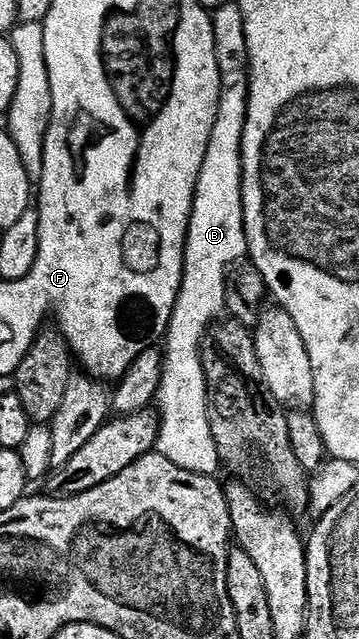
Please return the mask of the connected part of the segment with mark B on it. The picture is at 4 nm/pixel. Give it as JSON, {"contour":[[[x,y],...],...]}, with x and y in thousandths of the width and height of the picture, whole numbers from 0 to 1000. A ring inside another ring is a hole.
{"contour":[[[621,196],[610,208],[588,208],[588,222],[543,288],[543,316],[532,326],[532,347],[521,357],[521,385],[510,394],[510,441],[493,462],[476,510],[460,529],[454,592],[437,617],[437,707],[460,718],[493,725],[515,737],[607,742],[616,734],[610,707],[588,679],[582,651],[582,592],[565,582],[560,541],[582,516],[624,495],[632,482],[632,435],[638,423],[688,402],[688,366],[677,363],[677,249],[671,228],[677,207],[655,196]]]}

